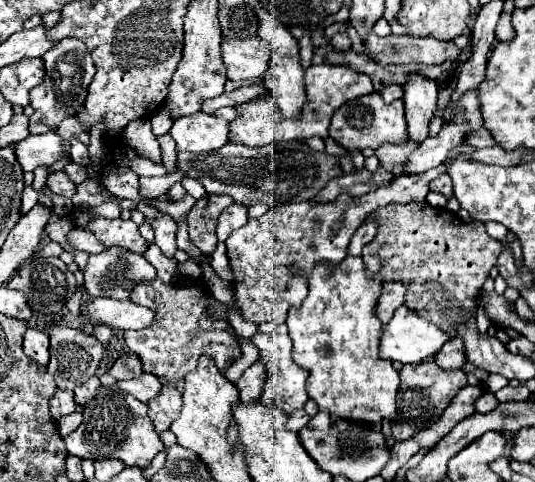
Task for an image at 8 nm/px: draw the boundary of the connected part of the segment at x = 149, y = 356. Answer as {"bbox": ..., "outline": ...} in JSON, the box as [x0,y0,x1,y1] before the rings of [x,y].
{"bbox":[125,277,241,383],"outline":[[[159,277],[153,281],[141,281],[131,289],[129,299],[137,305],[145,305],[155,311],[155,325],[141,331],[125,331],[125,345],[141,359],[143,373],[151,373],[169,383],[181,381],[189,371],[197,367],[201,355],[211,357],[217,369],[225,371],[241,357],[239,341],[227,321],[215,321],[209,309],[209,293],[197,285],[173,285],[163,283]]]}

